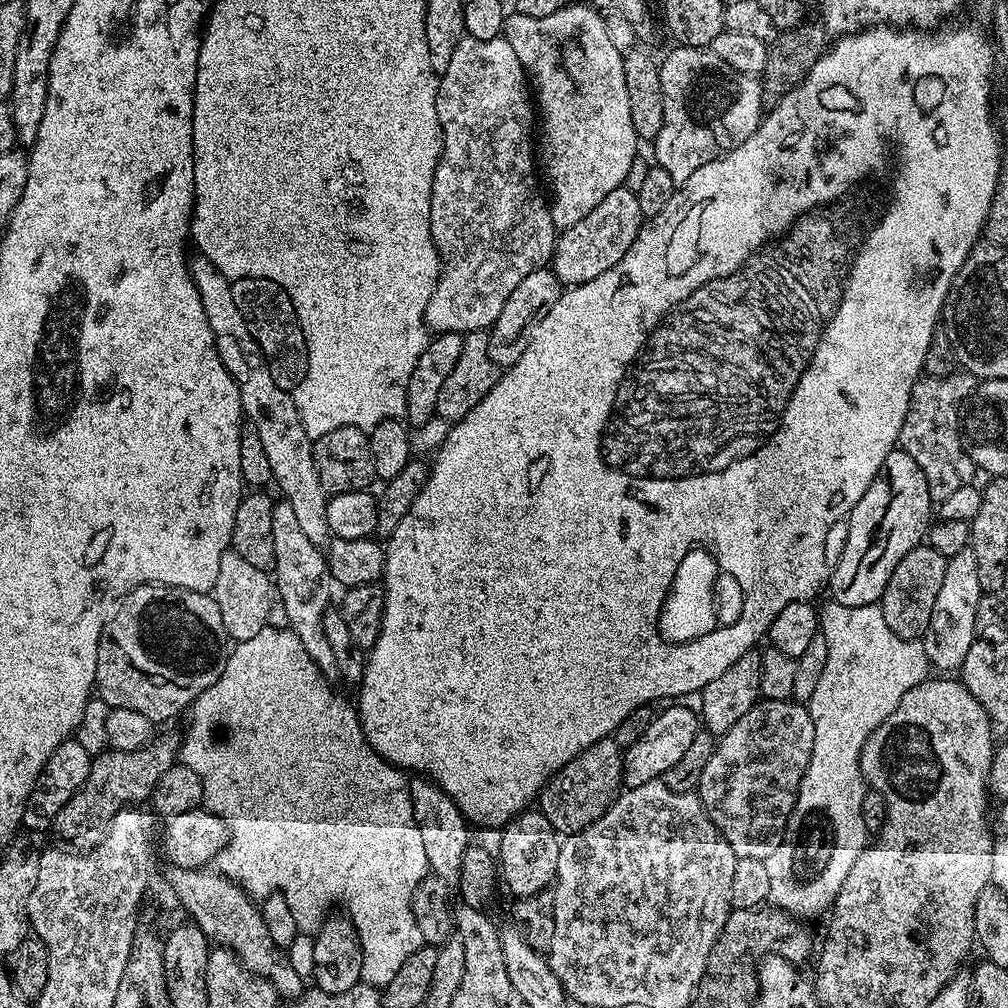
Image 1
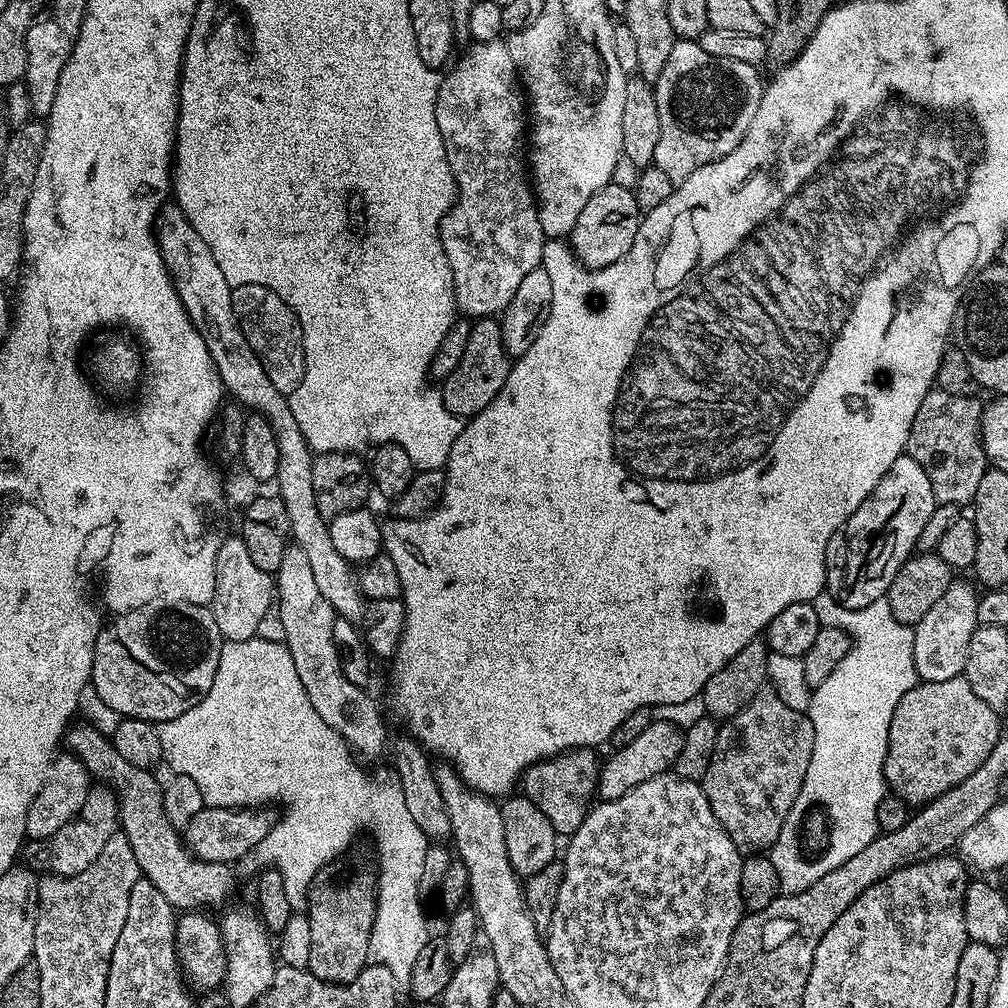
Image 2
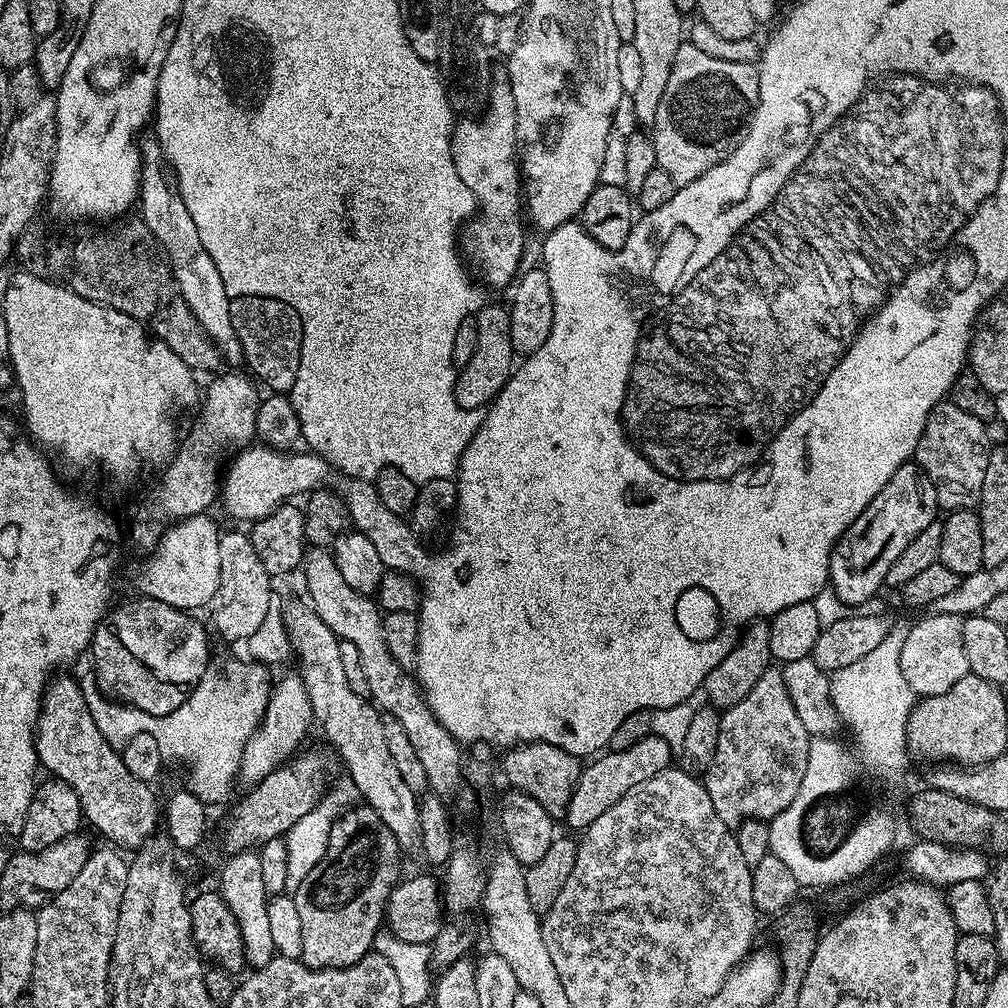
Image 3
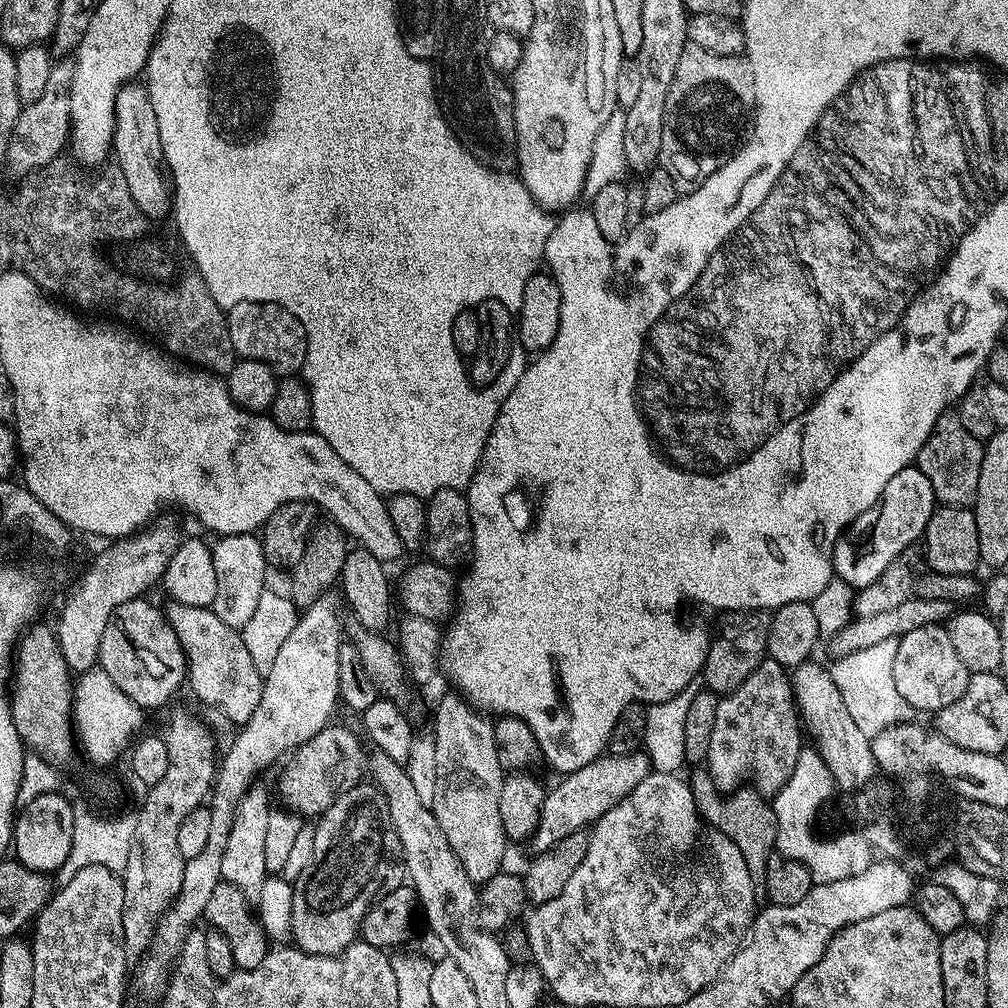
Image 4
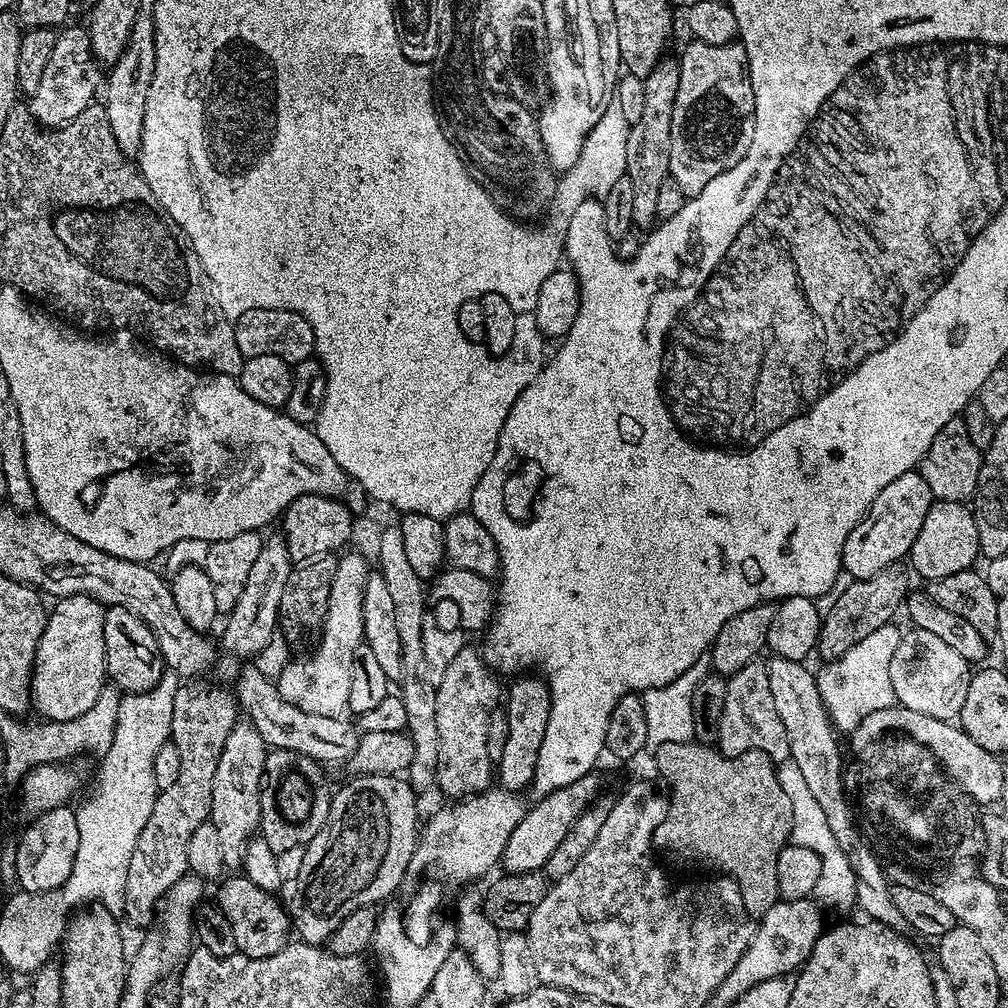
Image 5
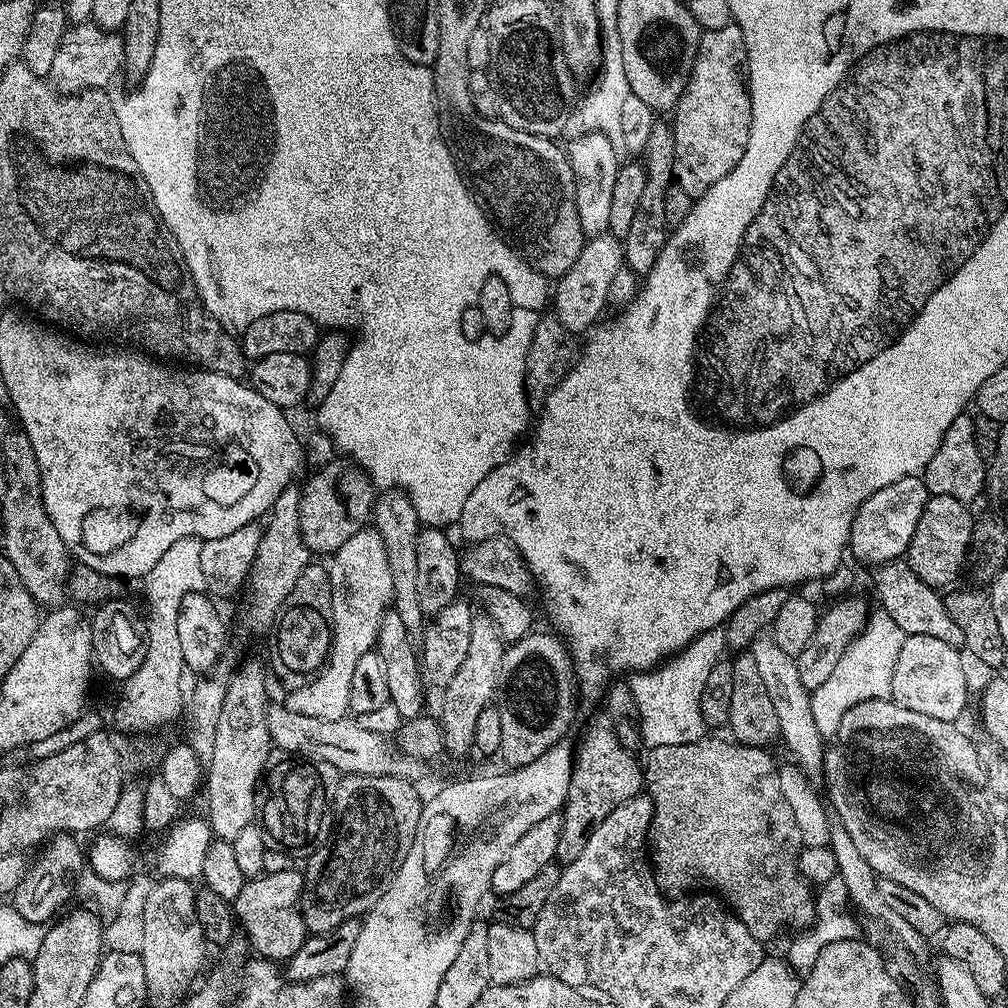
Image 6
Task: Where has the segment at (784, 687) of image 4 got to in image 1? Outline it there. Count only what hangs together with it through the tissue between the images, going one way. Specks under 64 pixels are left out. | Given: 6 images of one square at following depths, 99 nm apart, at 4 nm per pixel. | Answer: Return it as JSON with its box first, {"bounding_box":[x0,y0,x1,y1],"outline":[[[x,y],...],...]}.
{"bounding_box":[698,698,814,859],"outline":[[[791,698],[786,700],[761,699],[728,732],[716,741],[714,754],[702,770],[698,795],[710,822],[726,838],[730,850],[737,859],[772,857],[784,841],[790,814],[796,805],[806,770],[810,766],[810,754],[814,750],[814,722],[807,707]]]}

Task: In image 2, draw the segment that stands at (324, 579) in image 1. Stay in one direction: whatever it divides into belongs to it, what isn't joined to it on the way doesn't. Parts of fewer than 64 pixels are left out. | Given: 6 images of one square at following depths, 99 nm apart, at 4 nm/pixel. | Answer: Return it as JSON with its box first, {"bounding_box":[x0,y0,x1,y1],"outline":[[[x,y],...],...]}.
{"bounding_box":[274,547,390,757],"outline":[[[285,547],[282,566],[278,566],[274,574],[274,600],[278,612],[280,608],[280,628],[284,631],[282,642],[290,650],[290,658],[294,658],[298,678],[302,678],[302,686],[306,686],[314,710],[318,710],[328,726],[338,730],[353,753],[361,757],[382,755],[384,747],[386,752],[390,744],[390,736],[388,740],[388,732],[384,729],[384,716],[379,706],[367,696],[369,693],[354,686],[354,682],[342,674],[338,646],[334,646],[334,622],[338,617],[330,602],[322,598],[314,582],[310,561],[300,548]]]}

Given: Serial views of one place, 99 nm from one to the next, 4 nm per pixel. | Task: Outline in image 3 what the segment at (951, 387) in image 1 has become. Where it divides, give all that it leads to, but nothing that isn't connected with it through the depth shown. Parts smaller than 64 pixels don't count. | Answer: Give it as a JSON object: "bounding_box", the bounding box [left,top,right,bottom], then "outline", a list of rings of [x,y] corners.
{"bounding_box":[914,402,990,509],"outline":[[[941,402],[930,410],[918,438],[914,460],[930,478],[936,491],[936,503],[941,509],[975,509],[979,505],[990,451],[988,428],[985,421],[974,418],[974,414],[966,414],[962,406],[951,402]]]}

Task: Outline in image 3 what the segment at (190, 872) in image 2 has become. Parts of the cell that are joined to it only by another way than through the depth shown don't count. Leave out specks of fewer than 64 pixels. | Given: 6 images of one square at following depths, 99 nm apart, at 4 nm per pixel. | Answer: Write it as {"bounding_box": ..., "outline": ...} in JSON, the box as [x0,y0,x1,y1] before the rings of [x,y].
{"bounding_box":[36,673,161,850],"outline":[[[59,673],[52,677],[44,689],[40,701],[39,718],[36,720],[36,757],[39,765],[50,771],[53,777],[65,781],[75,793],[78,794],[79,806],[83,819],[88,821],[105,836],[109,845],[117,849],[132,848],[136,850],[143,845],[149,837],[157,835],[160,824],[161,807],[153,788],[147,781],[134,777],[127,770],[123,755],[110,746],[102,735],[102,730],[95,725],[82,694],[79,681],[67,673]]]}

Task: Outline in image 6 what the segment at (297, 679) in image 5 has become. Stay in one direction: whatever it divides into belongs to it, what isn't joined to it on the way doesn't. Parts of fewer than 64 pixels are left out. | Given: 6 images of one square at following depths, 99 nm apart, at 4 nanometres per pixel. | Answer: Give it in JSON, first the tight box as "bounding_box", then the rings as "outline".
{"bounding_box":[286,526,394,720],"outline":[[[368,526],[354,534],[354,538],[342,542],[342,546],[331,553],[330,560],[328,577],[332,587],[332,619],[336,621],[335,655],[323,679],[310,681],[287,693],[286,707],[294,714],[343,720],[350,712],[350,678],[354,678],[354,666],[358,666],[362,654],[376,647],[378,626],[393,603],[394,578],[390,578],[386,546],[382,546],[380,535]]]}

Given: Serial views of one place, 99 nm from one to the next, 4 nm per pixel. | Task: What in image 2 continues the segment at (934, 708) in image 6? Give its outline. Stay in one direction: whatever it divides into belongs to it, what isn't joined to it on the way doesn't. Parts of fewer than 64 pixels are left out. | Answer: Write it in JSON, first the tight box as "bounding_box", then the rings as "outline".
{"bounding_box":[912,579,980,682],"outline":[[[953,579],[952,585],[934,602],[928,611],[912,629],[914,634],[914,666],[921,681],[946,682],[946,678],[961,675],[966,666],[966,654],[970,650],[970,638],[978,627],[978,602],[980,596],[966,581]]]}

